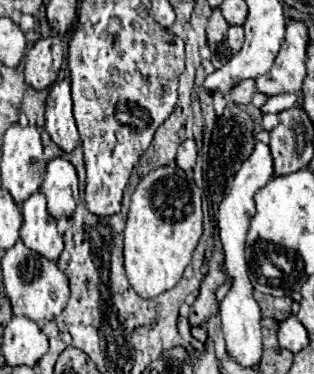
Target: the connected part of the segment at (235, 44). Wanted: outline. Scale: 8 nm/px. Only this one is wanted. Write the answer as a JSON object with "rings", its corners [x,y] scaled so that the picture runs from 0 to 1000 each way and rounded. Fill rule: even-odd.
{"rings":[[[732,70],[726,78],[726,120],[739,147],[764,134],[771,112],[777,112],[777,80],[771,80],[771,70]]]}

